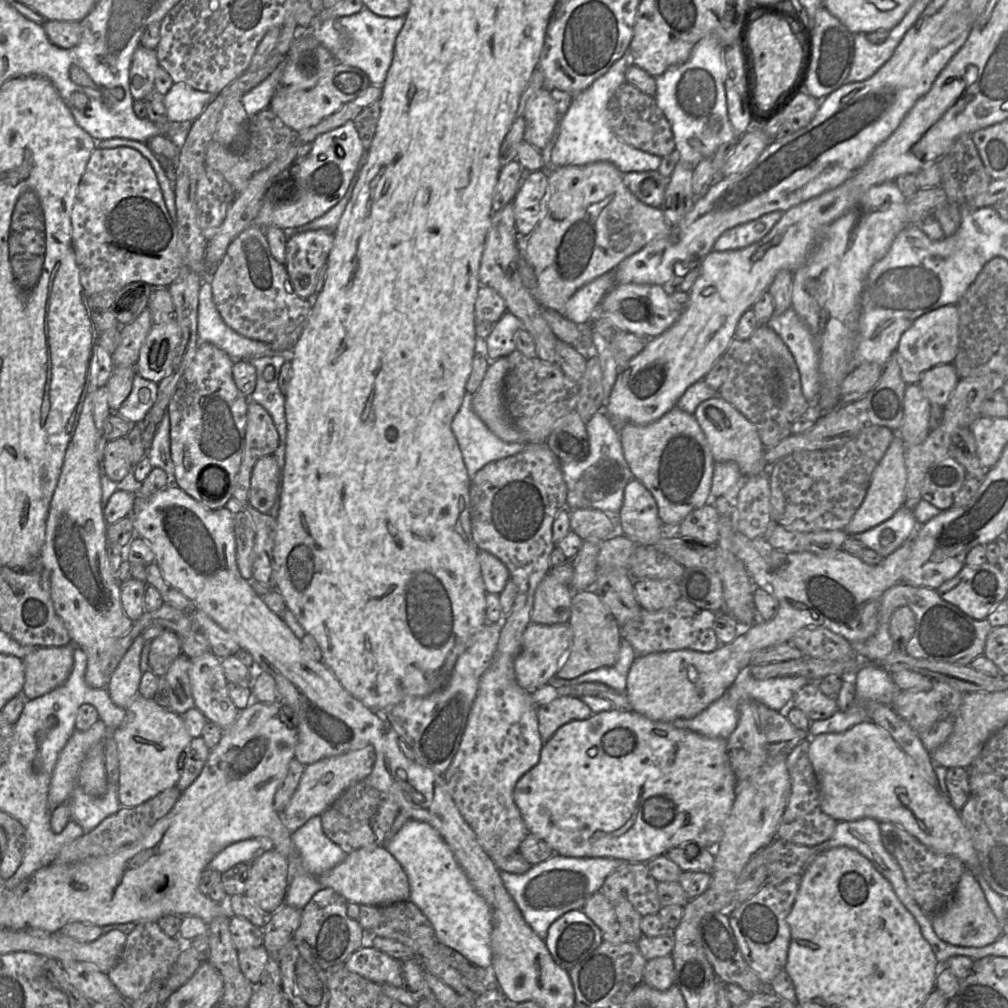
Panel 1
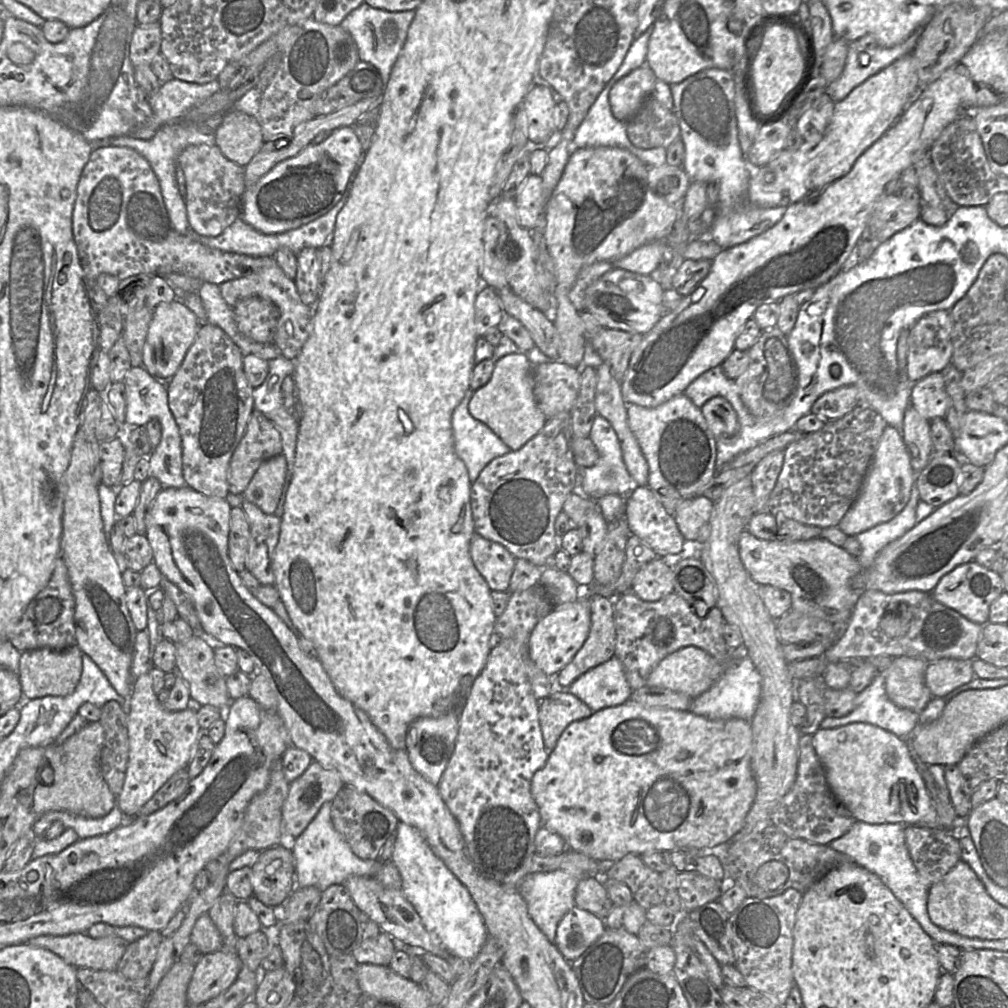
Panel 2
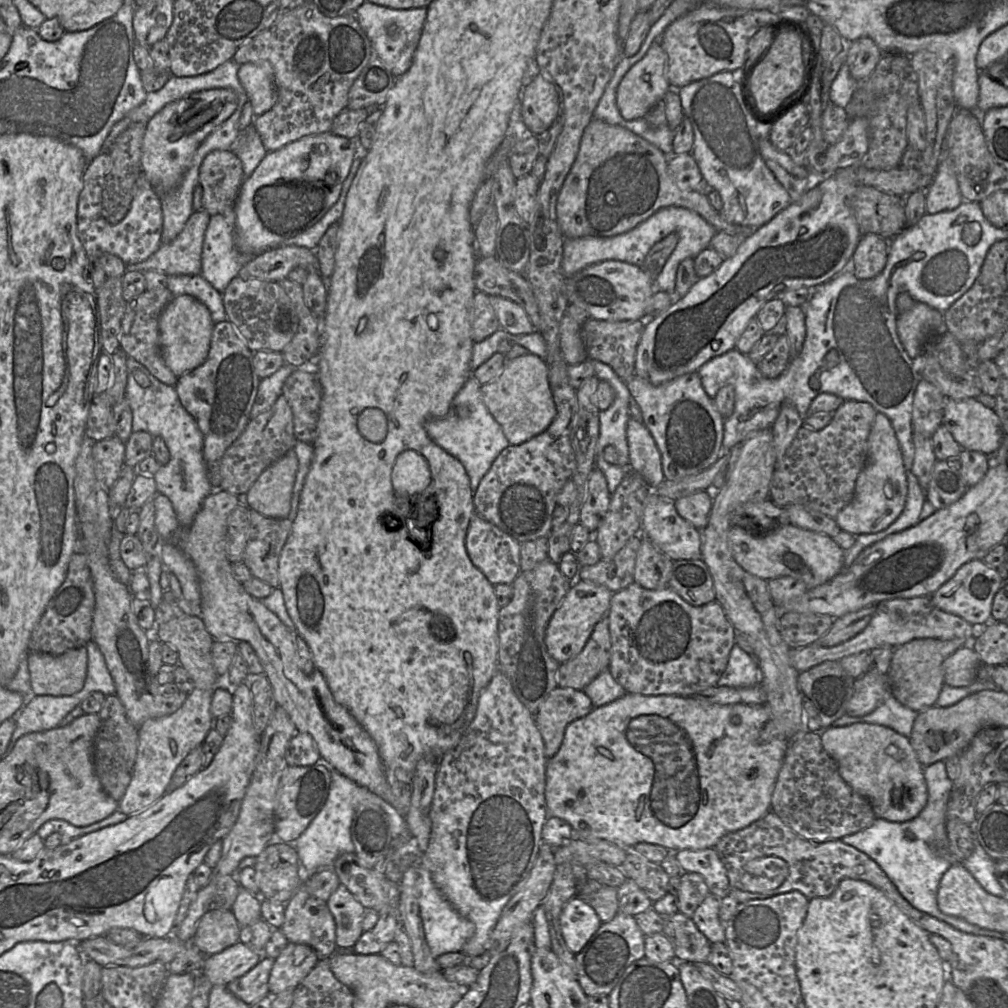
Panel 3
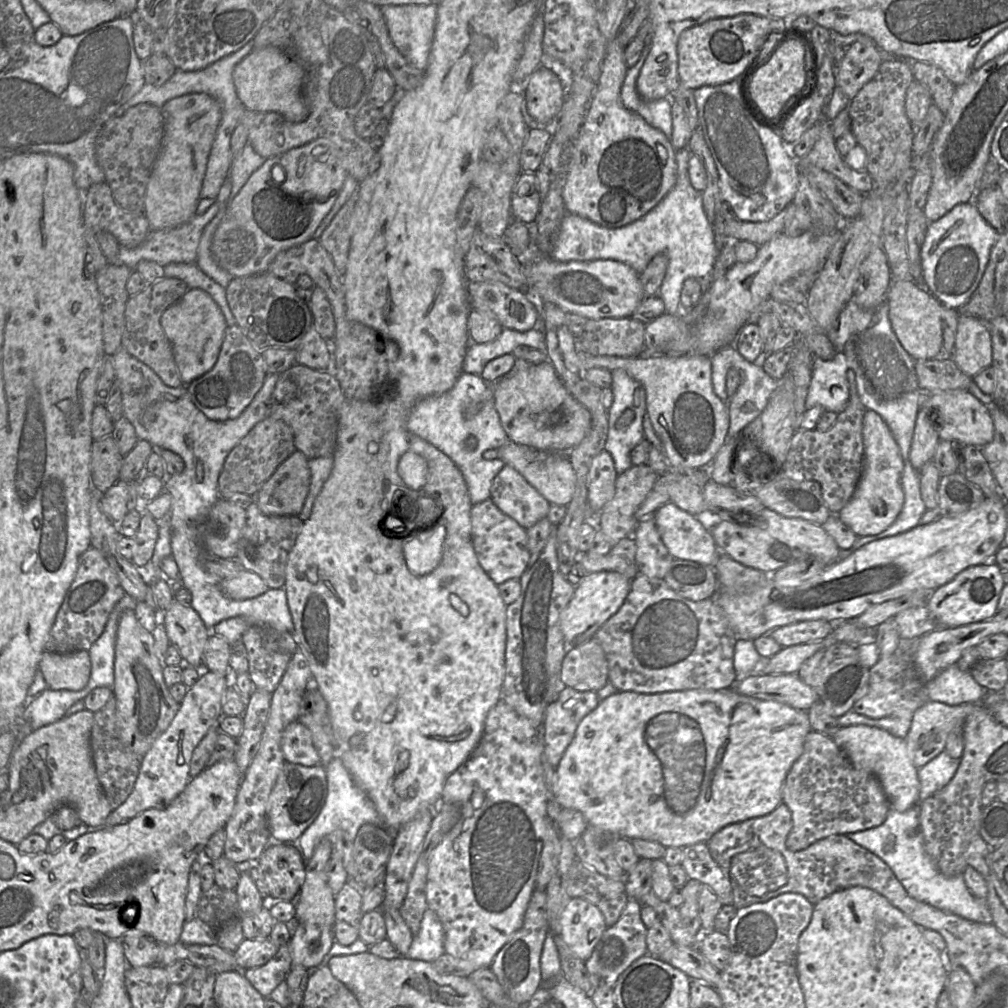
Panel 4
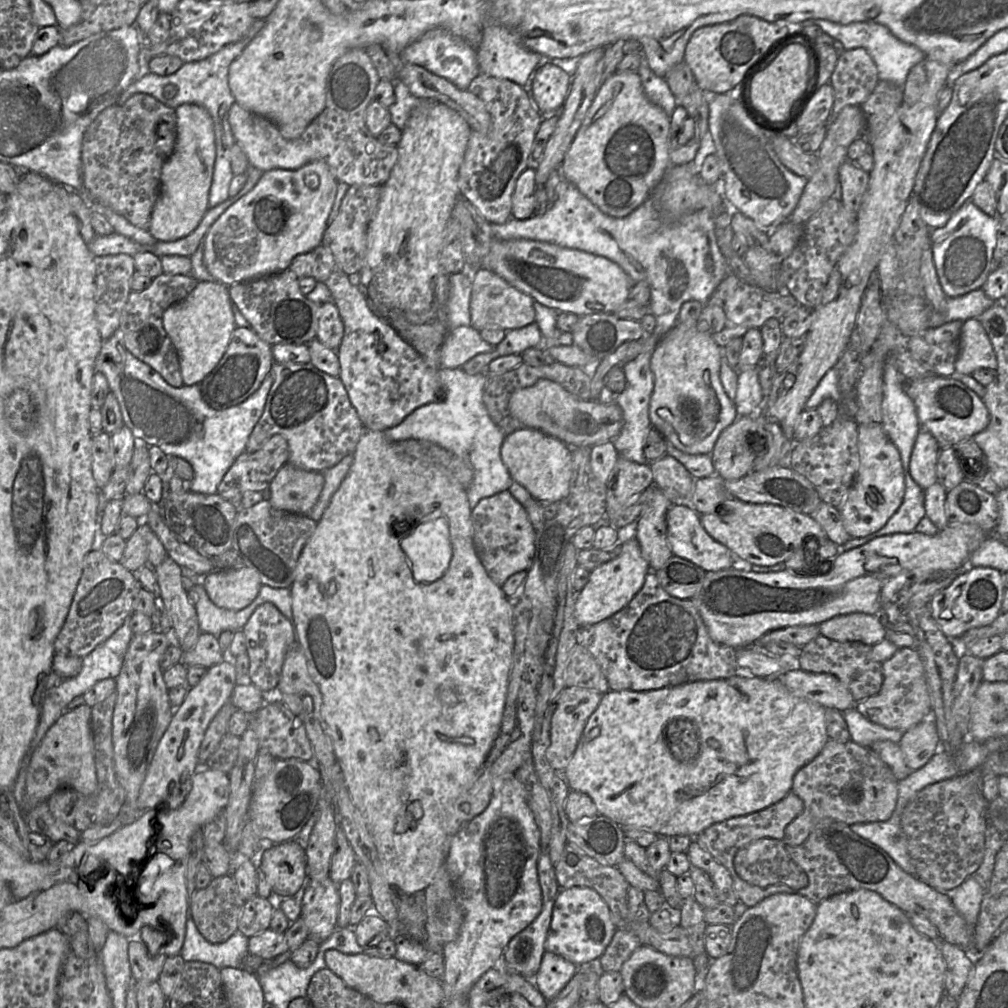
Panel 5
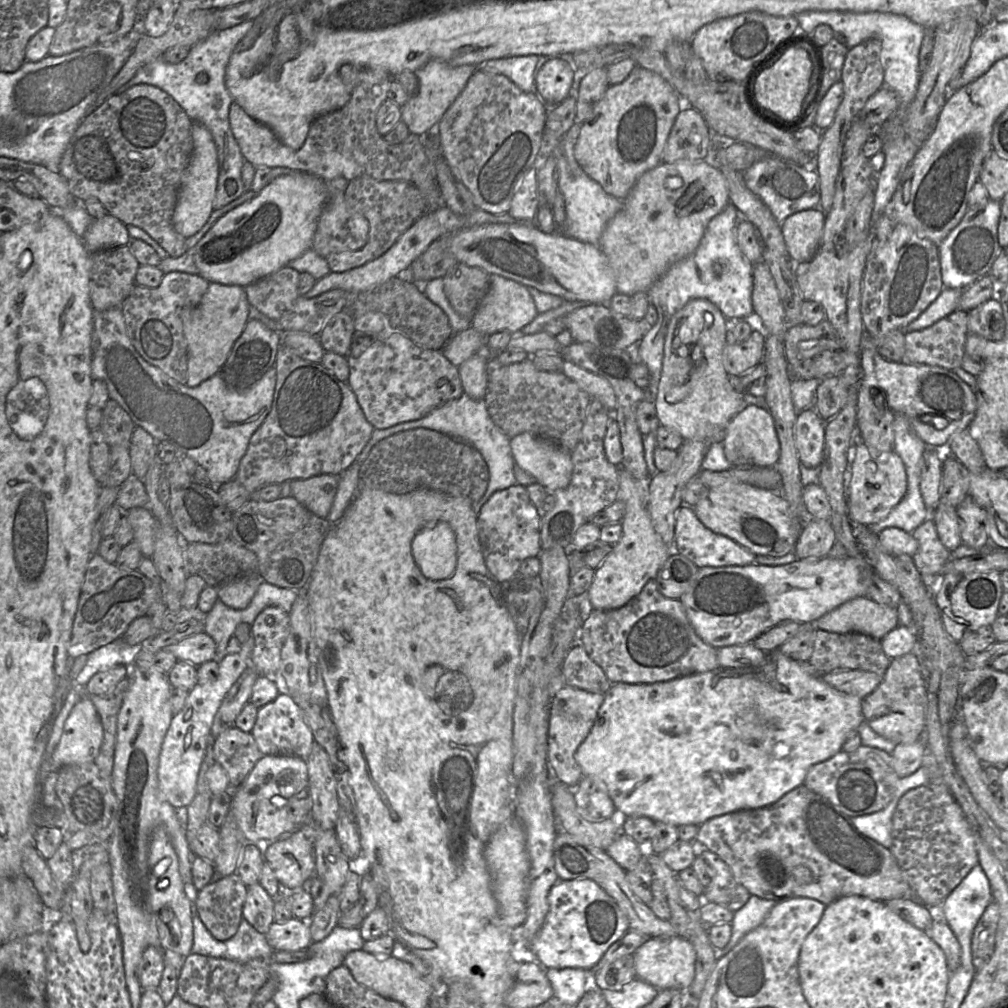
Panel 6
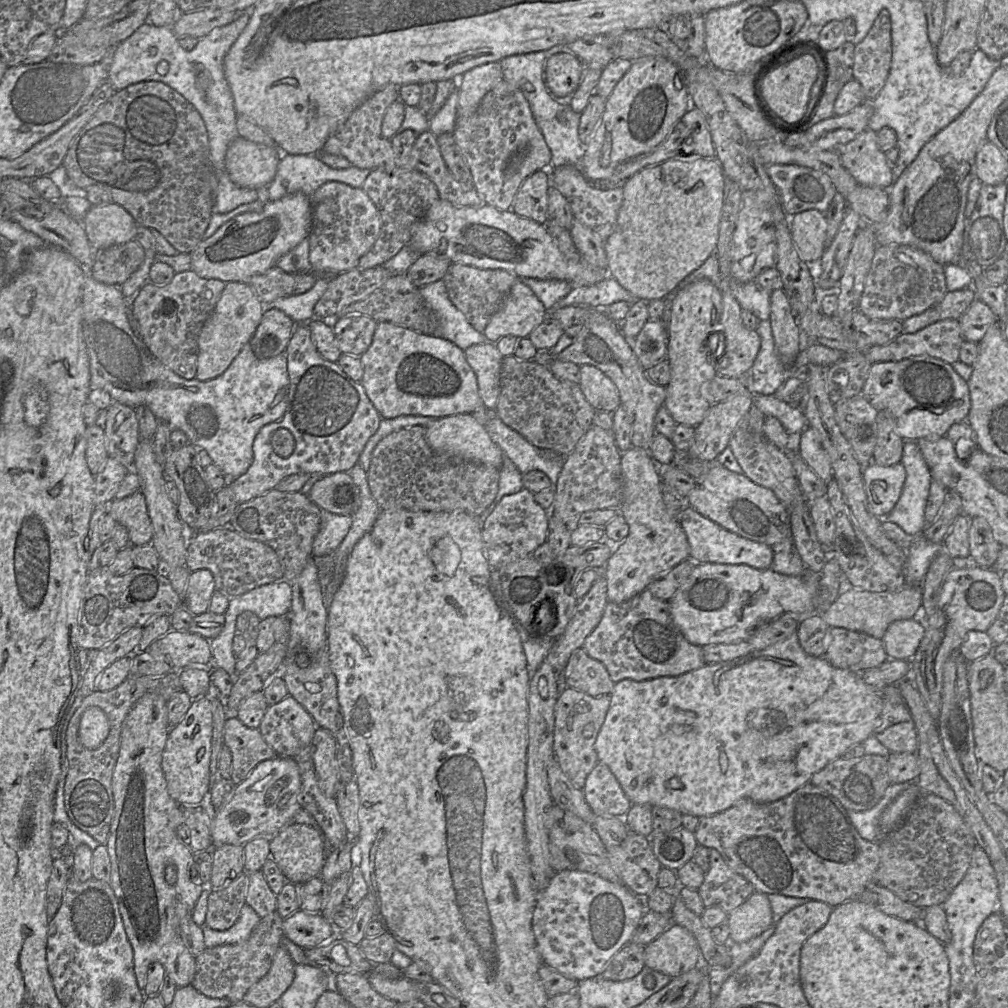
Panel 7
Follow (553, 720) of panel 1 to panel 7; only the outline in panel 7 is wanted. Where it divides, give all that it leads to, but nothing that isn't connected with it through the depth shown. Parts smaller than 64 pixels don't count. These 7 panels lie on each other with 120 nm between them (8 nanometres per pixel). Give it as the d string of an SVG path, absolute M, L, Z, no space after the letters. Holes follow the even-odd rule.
M566 687L555 704L553 753L556 762L569 781L583 791L588 774L599 762L595 741L610 706L610 695L591 696Z

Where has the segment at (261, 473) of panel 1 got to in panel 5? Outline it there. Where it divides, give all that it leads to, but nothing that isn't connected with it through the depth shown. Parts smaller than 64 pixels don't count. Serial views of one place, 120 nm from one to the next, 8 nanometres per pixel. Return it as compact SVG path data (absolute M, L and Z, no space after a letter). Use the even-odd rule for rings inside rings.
M286 462L271 481L266 499L276 509L308 516L323 486L322 472L300 469Z

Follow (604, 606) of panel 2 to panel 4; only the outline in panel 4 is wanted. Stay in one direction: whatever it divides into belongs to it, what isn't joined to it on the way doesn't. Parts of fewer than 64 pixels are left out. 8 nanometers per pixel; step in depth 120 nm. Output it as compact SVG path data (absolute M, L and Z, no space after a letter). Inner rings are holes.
M594 637L570 646L564 656L560 683L578 691L598 691L609 682L609 666L600 643Z

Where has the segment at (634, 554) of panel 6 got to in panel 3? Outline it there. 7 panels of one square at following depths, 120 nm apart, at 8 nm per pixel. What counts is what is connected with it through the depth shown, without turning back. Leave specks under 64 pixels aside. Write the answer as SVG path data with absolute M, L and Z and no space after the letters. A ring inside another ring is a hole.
M576 579L551 617L545 644L551 657L562 664L578 655L590 638L595 625L607 615L613 593L605 586Z

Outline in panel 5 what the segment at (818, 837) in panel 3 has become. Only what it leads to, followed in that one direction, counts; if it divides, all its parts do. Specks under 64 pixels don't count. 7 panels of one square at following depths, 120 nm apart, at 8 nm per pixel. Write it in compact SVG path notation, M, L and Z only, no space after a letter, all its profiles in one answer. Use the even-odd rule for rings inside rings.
M829 739L821 752L795 774L792 792L800 797L804 809L785 829L784 842L789 846L801 845L810 835L816 824L825 818L843 822L849 826L855 823L887 821L896 806L899 781L890 767L881 760L870 747L861 746L853 741L846 743Z

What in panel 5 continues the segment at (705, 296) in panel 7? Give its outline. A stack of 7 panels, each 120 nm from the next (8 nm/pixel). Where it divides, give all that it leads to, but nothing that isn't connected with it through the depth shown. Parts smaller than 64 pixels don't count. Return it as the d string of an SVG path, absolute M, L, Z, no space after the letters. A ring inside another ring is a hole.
M689 300L682 305L677 322L660 339L650 360L655 377L649 404L652 428L660 432L675 448L691 455L711 454L720 434L738 417L734 401L728 397L720 381L723 348L708 333L697 329L697 320L703 306L697 300Z

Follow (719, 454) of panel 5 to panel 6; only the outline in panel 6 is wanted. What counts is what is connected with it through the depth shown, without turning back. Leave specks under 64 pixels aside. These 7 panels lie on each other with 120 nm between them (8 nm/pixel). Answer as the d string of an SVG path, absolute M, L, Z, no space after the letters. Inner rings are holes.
M744 405L727 424L722 444L732 467L775 467L779 459L780 442L773 417L766 407Z

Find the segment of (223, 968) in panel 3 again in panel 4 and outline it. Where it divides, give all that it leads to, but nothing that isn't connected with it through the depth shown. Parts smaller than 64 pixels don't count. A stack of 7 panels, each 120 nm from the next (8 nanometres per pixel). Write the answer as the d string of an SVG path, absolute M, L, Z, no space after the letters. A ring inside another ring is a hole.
M269 938L243 939L233 952L238 970L247 970L266 964L278 951L279 947Z

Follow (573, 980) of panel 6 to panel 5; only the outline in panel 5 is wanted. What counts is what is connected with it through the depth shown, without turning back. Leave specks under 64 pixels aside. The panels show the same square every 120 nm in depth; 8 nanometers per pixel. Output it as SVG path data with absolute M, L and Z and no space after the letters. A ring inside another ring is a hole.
M545 951L533 984L547 1001L552 1000L568 984L577 969L577 965L565 958Z

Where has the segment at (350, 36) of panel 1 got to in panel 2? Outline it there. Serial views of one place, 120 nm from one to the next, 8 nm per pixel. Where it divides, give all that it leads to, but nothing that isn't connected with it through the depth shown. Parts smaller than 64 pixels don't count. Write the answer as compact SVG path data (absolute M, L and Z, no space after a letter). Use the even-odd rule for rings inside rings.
M363 2L340 24L354 39L360 60L374 65L379 70L384 86L390 80L392 68L404 46L414 17L415 10L389 12L373 8Z

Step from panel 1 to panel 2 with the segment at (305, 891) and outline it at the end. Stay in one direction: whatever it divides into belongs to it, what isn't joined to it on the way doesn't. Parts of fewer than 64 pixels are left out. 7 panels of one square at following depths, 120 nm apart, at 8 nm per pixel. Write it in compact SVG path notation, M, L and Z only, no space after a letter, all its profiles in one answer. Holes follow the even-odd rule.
M325 802L321 806L315 817L298 837L285 841L290 841L289 846L294 857L296 887L315 886L322 892L332 884L342 884L351 875L373 877L383 862L378 859L360 859L351 851L343 836L333 827L331 821L331 802Z

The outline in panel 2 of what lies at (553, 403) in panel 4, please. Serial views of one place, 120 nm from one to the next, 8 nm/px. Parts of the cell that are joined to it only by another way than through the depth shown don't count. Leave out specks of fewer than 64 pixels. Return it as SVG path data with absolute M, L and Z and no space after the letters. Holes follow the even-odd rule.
M525 352L503 356L496 361L490 380L474 391L468 406L469 413L486 424L513 451L537 435L548 420L536 402L533 368Z

